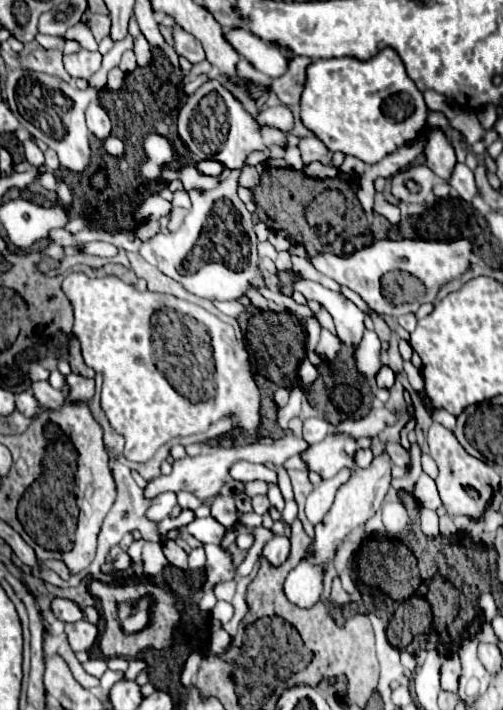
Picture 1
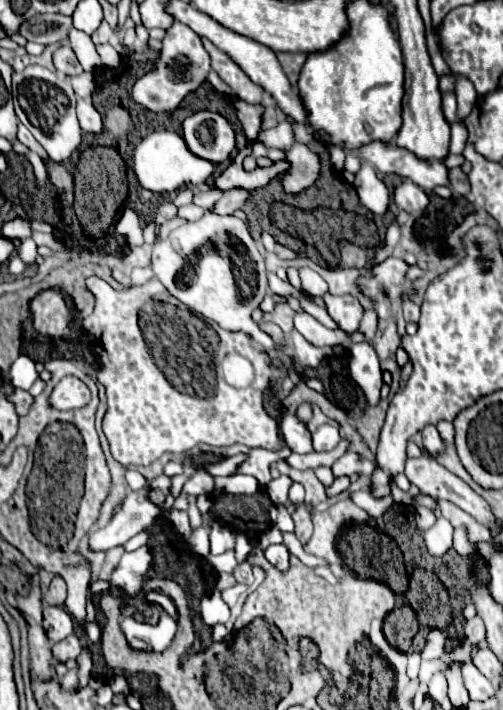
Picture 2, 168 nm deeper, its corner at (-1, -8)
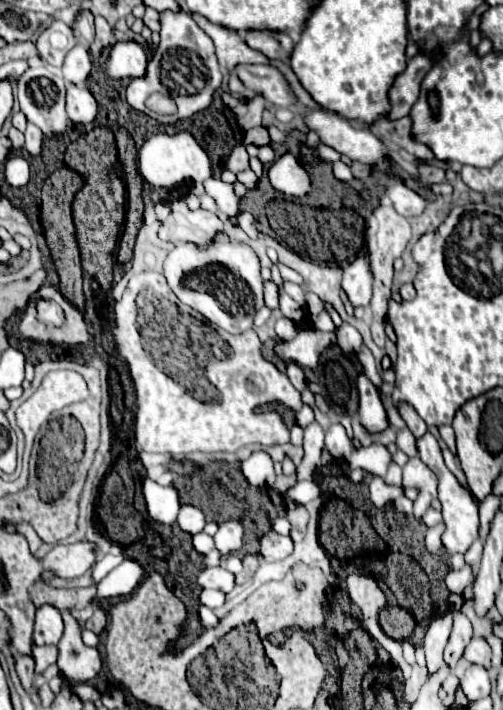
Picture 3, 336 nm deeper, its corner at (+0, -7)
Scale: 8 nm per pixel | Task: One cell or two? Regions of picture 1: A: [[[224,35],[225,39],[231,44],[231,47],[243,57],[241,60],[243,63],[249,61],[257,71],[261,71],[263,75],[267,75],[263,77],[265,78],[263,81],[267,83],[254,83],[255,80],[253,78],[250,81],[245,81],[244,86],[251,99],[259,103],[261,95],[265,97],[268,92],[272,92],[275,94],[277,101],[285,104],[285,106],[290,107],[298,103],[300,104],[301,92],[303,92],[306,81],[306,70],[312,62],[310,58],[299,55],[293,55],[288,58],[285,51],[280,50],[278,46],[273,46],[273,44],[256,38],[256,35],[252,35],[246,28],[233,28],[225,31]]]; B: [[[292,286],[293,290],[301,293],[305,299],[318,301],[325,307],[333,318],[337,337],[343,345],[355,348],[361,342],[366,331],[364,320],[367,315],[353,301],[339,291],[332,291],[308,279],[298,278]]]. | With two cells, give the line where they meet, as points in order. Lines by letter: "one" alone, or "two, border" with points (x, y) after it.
A: two, border (288, 58), (286, 70), (280, 76), (265, 79)
B: one

